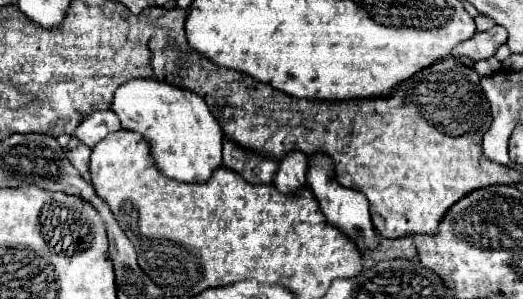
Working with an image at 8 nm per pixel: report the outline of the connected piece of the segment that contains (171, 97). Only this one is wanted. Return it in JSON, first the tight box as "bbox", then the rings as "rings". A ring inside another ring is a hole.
{"bbox":[111,78,223,184],"rings":[[[135,78],[115,92],[111,110],[117,112],[125,130],[139,132],[153,146],[153,162],[163,176],[185,184],[203,184],[221,166],[223,132],[201,96],[165,82]]]}

